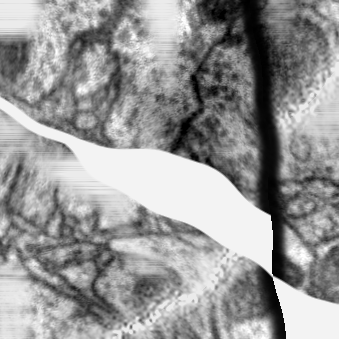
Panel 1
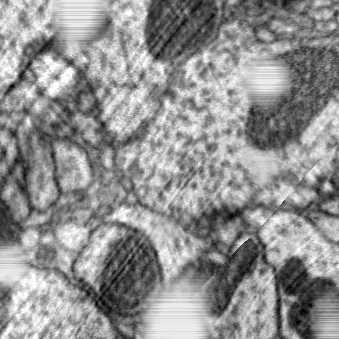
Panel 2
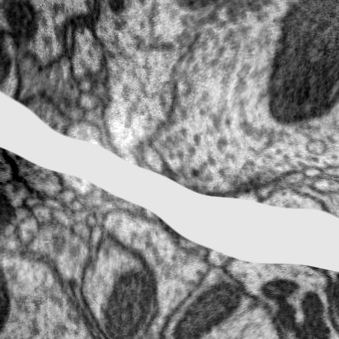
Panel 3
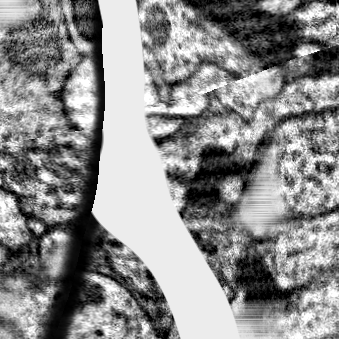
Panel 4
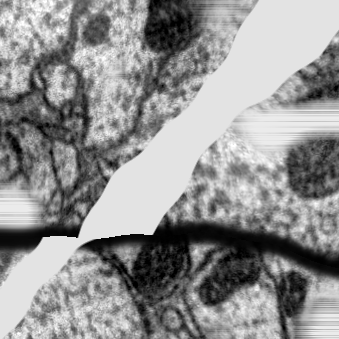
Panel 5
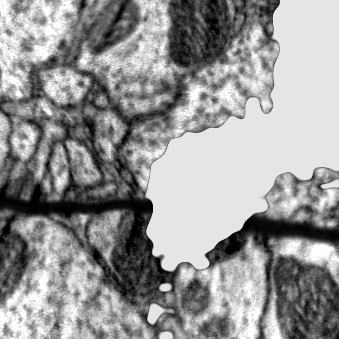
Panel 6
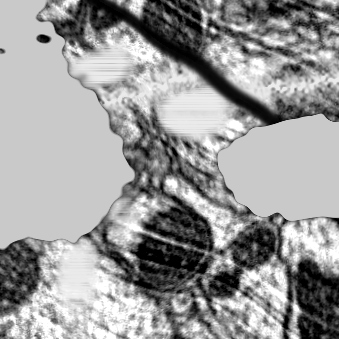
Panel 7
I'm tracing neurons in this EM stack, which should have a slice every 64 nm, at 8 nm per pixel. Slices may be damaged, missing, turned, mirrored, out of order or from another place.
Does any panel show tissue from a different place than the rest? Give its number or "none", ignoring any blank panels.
4

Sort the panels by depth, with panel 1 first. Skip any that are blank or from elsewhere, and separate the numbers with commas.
1, 3, 5, 2, 7, 6

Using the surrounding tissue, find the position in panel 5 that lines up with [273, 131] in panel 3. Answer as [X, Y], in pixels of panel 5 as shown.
[290, 201]

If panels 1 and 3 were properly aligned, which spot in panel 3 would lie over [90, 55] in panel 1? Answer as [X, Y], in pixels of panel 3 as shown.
[82, 39]

